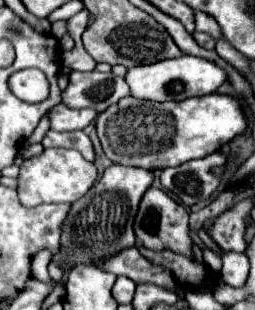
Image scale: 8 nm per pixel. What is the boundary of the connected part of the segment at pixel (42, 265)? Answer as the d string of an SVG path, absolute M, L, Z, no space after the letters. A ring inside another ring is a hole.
M41 250L38 252L31 264L32 276L39 281L42 281L49 285L54 285L54 281L51 279L48 272L48 265L52 259L52 254L49 250Z

